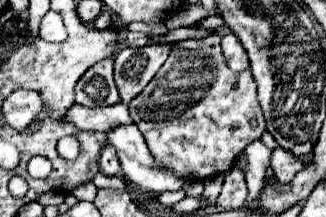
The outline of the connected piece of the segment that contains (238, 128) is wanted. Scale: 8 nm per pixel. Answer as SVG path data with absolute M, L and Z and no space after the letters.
M219 35L175 43L153 81L129 103L129 111L147 139L155 163L175 167L189 181L203 179L203 167L221 167L221 173L229 171L237 155L249 143L261 139L265 131L251 69L241 73L229 69L221 53Z

